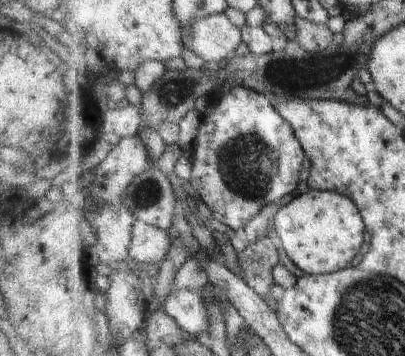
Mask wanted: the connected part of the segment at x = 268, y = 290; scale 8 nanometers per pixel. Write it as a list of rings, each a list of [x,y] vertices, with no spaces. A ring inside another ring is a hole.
[[[264,236],[257,240],[254,244],[249,244],[238,254],[239,257],[239,270],[243,272],[245,281],[250,283],[252,288],[255,288],[262,298],[266,300],[282,300],[286,291],[282,286],[277,285],[274,280],[274,268],[282,262],[280,260],[280,250],[276,246],[276,242],[269,236]]]

